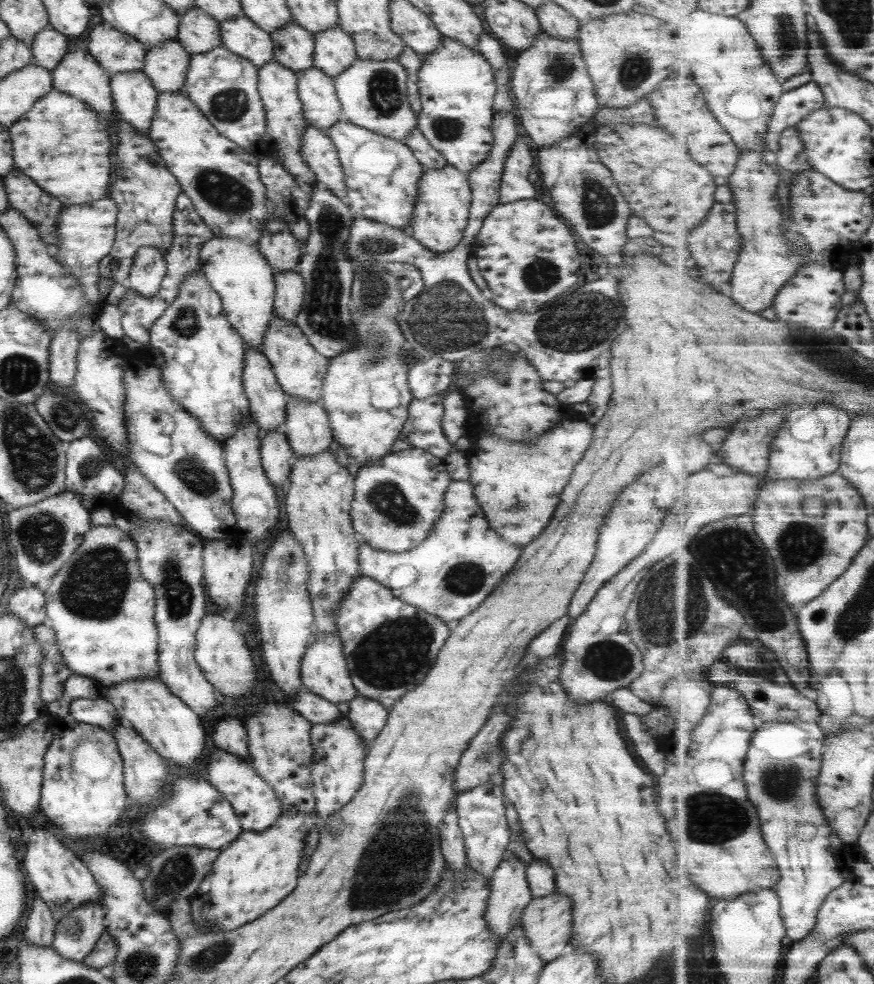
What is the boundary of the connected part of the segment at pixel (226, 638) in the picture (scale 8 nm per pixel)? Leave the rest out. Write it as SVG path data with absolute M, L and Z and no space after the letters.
M203 615L194 637L194 661L202 670L205 680L223 696L223 699L241 700L243 696L251 694L251 688L255 686L253 662L247 646L243 644L243 636L235 630L233 620L228 620L225 615Z

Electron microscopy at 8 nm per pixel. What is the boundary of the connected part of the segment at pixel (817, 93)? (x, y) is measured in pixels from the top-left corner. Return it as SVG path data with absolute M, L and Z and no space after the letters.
M815 81L784 92L780 102L776 104L767 135L765 135L767 150L777 152L784 132L799 125L812 112L821 110L825 104L824 92L820 84Z

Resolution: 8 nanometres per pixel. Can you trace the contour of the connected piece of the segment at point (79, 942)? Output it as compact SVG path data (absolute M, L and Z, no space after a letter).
M88 900L56 921L51 948L58 956L81 963L104 930L101 901Z

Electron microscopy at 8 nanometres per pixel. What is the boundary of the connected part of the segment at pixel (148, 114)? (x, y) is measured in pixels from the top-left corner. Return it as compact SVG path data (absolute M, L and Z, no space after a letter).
M140 70L116 72L109 86L116 118L147 135L158 95L150 80Z

